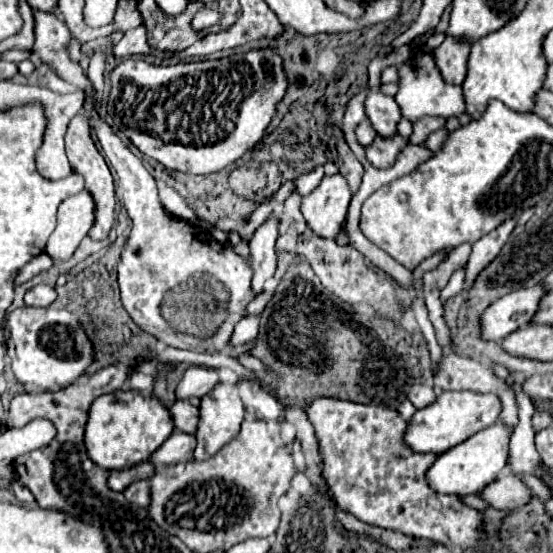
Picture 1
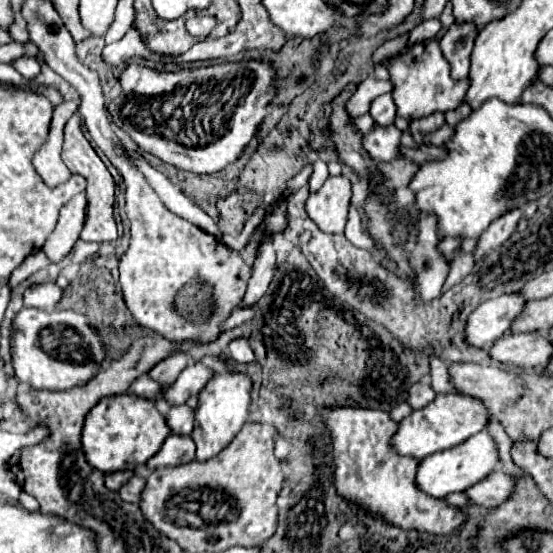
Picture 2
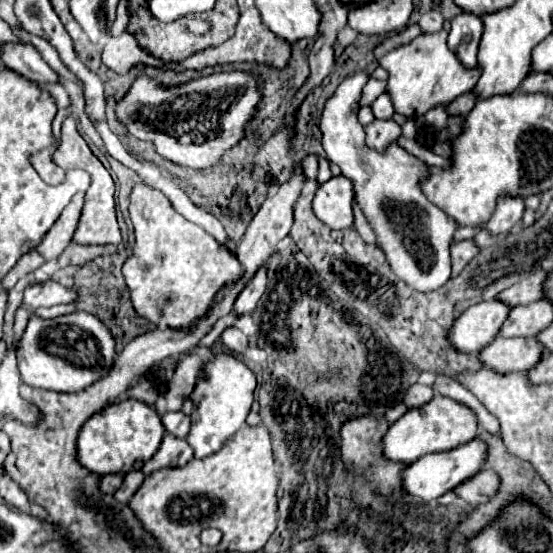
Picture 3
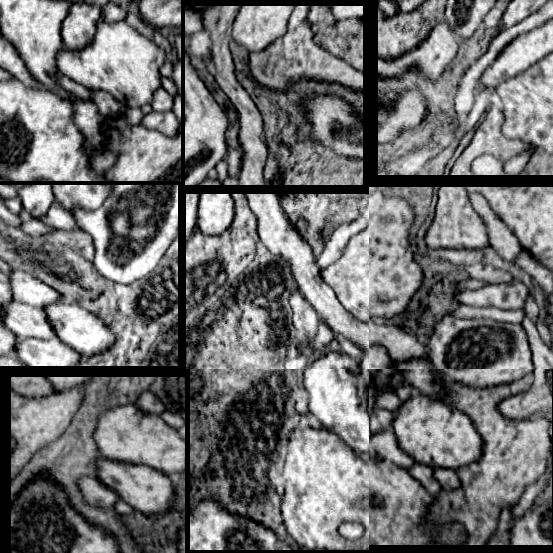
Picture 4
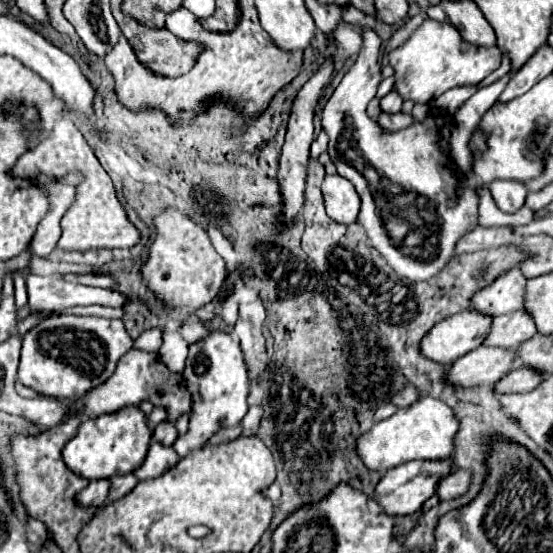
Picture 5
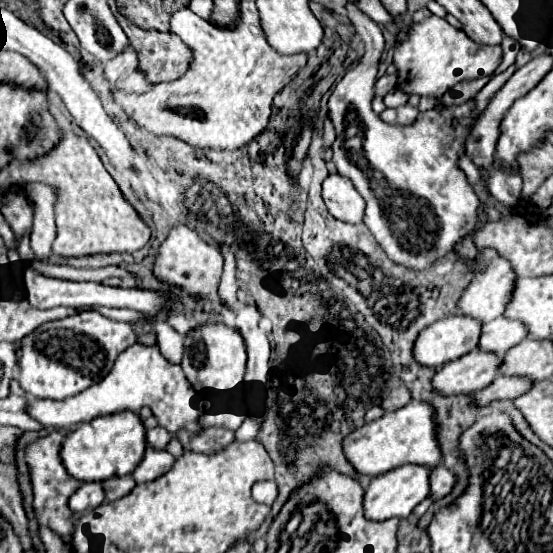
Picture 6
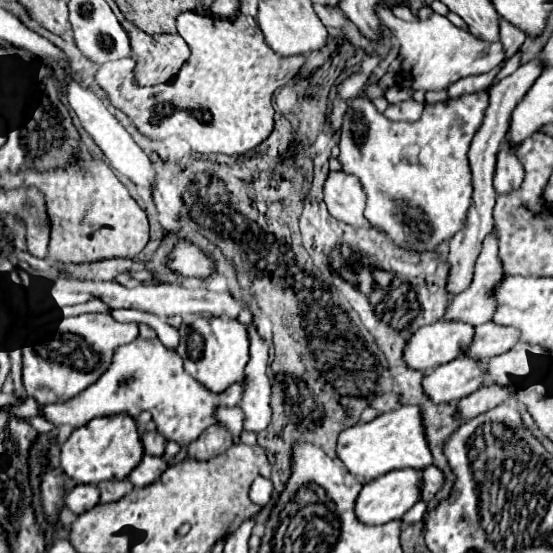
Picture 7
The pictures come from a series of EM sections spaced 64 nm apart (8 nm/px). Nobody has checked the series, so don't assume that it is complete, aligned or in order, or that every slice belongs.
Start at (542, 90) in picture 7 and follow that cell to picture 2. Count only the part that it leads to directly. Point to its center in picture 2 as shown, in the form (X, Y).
(503, 155)

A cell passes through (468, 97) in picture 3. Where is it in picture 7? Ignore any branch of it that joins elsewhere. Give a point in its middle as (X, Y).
(512, 37)

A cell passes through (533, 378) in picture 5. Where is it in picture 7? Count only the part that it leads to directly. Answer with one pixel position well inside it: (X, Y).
(488, 398)

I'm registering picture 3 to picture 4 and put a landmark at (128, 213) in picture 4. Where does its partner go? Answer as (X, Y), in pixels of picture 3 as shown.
(417, 216)

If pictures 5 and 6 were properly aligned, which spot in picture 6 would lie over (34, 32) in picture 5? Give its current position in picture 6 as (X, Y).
(34, 32)

